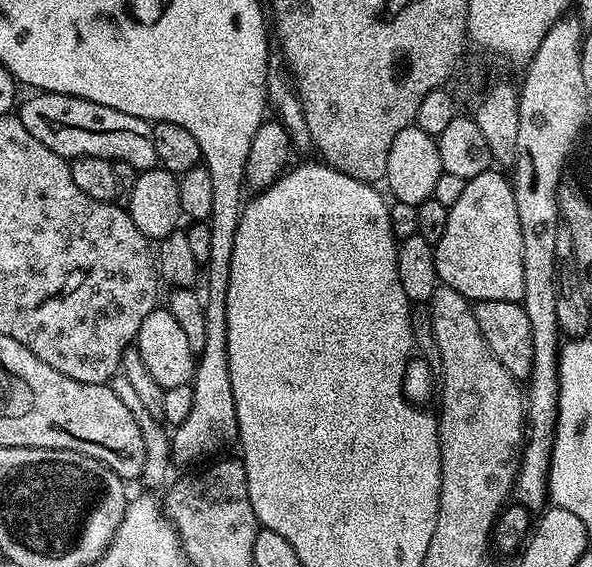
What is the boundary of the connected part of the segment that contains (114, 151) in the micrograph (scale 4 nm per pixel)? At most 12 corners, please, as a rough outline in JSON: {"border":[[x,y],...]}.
{"border":[[38,92],[16,116],[64,159],[158,166],[152,125]]}

